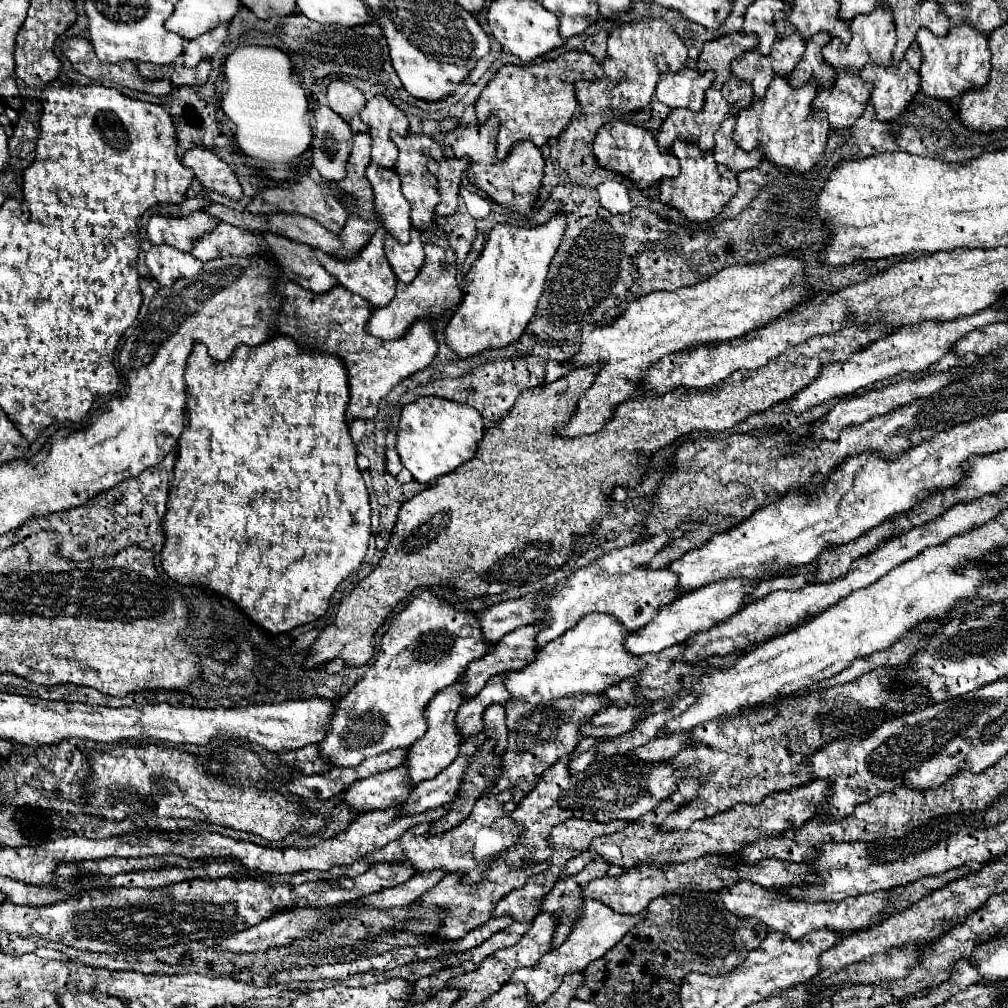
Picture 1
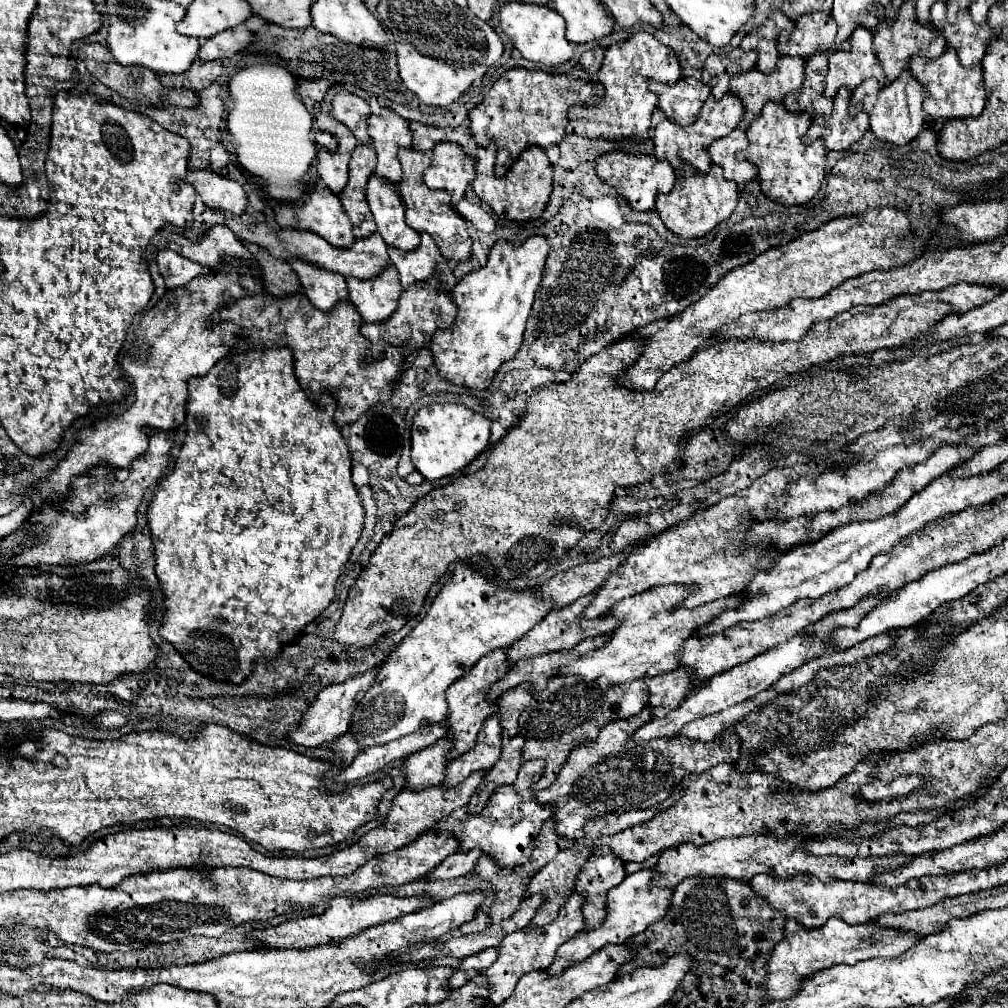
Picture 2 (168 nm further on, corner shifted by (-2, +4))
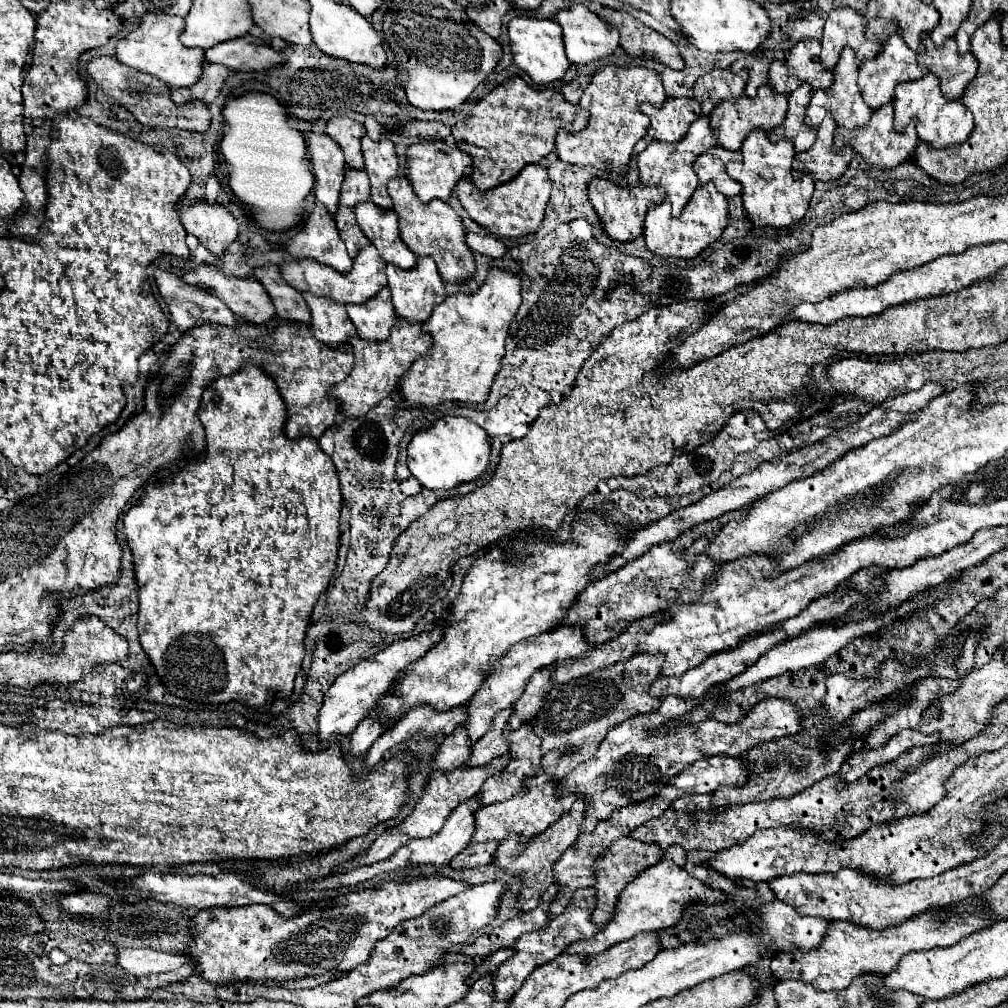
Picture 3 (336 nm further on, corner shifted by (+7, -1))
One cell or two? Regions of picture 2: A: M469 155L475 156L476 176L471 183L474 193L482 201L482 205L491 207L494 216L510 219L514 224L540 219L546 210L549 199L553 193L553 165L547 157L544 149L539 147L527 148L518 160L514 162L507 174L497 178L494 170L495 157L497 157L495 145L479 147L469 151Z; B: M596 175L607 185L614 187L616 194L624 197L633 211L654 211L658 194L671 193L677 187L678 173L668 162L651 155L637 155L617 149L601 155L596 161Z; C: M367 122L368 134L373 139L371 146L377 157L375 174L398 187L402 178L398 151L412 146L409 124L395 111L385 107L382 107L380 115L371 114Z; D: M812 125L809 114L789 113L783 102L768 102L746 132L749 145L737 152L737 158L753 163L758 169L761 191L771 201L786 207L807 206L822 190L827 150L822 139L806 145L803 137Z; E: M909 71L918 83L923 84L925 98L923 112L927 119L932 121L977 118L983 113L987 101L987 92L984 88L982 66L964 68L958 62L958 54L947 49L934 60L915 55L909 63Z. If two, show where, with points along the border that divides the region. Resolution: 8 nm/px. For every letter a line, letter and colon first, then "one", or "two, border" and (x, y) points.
A: one
B: one
C: one
D: one
E: one

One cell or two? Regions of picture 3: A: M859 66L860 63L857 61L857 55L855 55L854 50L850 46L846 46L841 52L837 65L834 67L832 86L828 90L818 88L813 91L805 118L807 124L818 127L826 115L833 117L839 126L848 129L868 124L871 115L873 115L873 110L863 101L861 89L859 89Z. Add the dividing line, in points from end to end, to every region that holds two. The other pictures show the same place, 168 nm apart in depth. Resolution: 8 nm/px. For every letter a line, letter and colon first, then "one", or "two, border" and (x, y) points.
A: one

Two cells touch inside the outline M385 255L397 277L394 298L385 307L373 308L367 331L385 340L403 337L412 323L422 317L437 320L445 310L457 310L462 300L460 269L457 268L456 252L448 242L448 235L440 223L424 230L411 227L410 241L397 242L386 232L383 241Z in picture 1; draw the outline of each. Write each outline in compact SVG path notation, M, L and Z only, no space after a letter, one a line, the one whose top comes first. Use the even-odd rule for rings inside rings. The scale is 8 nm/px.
M440 223L424 230L419 230L421 241L425 249L425 261L418 276L410 283L397 282L394 298L385 307L373 308L371 319L368 321L367 331L385 340L403 337L412 323L422 317L437 320L445 310L457 310L462 300L460 269L457 268L456 252L448 242L448 235Z
M411 227L408 243L397 242L396 238L386 232L383 248L397 282L410 283L418 276L425 261L425 249L418 229Z

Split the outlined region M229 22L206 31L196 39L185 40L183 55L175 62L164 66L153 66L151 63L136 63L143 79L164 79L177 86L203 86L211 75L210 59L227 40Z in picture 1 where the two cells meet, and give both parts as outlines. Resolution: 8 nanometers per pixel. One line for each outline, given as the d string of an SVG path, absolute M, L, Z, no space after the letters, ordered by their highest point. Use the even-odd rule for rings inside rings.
M229 22L206 31L196 39L185 40L181 60L186 67L196 67L197 63L212 58L219 50L219 47L227 40Z
M180 57L175 62L164 64L164 66L153 66L145 62L135 65L143 79L164 79L172 82L173 85L191 87L203 86L213 69L210 59L200 61L196 67L186 67Z

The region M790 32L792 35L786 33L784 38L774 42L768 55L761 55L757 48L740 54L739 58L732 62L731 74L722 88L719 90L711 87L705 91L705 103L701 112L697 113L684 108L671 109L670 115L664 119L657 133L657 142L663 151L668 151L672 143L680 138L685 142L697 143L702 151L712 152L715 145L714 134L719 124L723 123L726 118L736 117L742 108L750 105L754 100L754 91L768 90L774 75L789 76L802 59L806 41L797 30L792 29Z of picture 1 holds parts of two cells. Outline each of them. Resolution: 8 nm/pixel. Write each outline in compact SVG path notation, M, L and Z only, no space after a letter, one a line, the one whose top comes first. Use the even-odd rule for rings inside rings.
M797 30L792 35L786 33L784 38L774 42L768 55L761 55L757 48L740 54L731 64L731 75L748 82L753 91L766 91L774 75L787 77L802 59L806 41Z
M729 75L728 80L722 85L722 88L713 87L705 91L705 103L701 112L697 113L688 109L671 109L670 115L664 119L662 126L657 133L657 142L663 151L668 151L672 143L680 138L685 142L695 142L702 151L712 152L715 145L714 134L716 134L719 124L726 118L737 116L742 108L750 105L754 100L753 87L748 82L741 81L735 75Z

